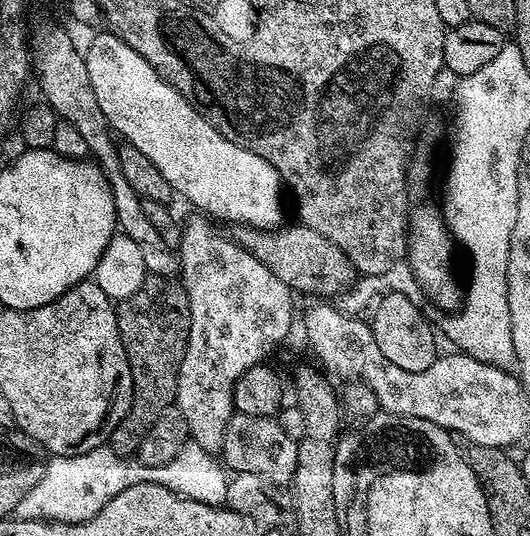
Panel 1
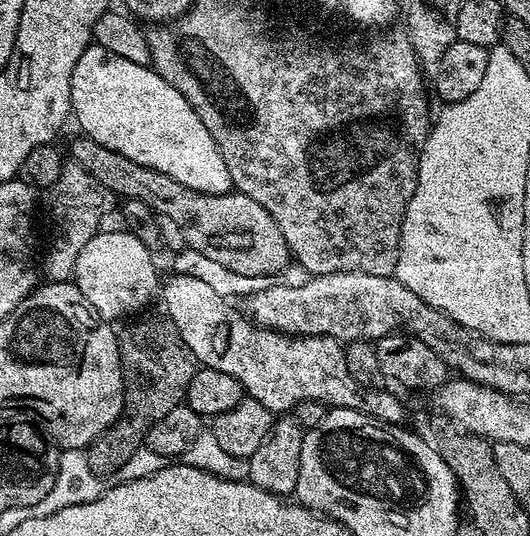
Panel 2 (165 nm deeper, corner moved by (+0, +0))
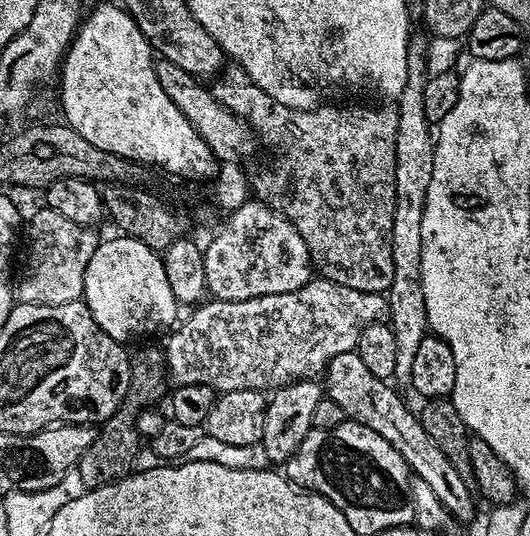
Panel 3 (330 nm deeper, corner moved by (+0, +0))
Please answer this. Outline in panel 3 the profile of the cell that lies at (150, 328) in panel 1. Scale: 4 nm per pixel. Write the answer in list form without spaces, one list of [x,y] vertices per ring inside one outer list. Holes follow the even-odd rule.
[[[159,347],[144,348],[137,356],[135,353],[131,361],[132,373],[126,398],[121,402],[118,411],[96,428],[94,442],[86,446],[86,454],[82,454],[80,459],[78,467],[85,489],[101,488],[118,482],[124,476],[132,475],[137,467],[136,455],[139,454],[142,443],[140,432],[136,429],[136,415],[144,408],[159,405],[169,391],[168,365],[165,364],[163,351]]]

